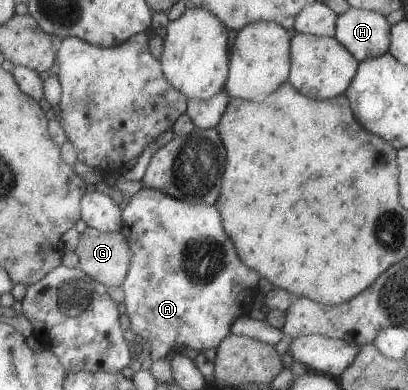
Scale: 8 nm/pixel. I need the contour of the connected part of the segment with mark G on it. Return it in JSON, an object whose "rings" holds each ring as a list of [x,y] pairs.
{"rings":[[[87,227],[80,235],[75,253],[79,258],[78,267],[88,274],[88,276],[91,276],[94,280],[101,282],[107,287],[123,286],[129,266],[132,263],[132,254],[128,240],[124,238],[124,235],[120,231],[103,233],[102,231],[97,231],[95,228]]]}

